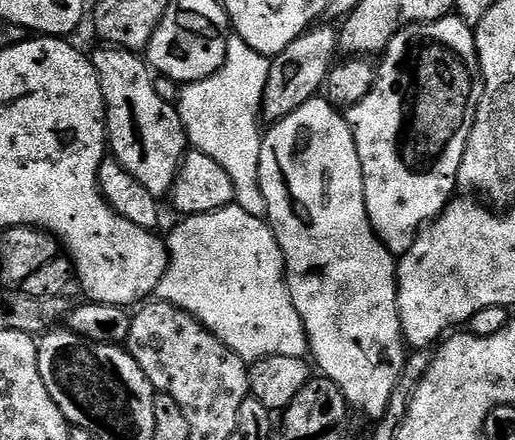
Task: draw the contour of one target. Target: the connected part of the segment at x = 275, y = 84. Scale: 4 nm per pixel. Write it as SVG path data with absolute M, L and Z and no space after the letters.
M324 24L321 30L316 29L305 30L298 40L294 40L294 44L290 44L281 54L271 59L270 80L266 82L262 111L265 123L280 122L290 116L290 112L298 112L302 104L321 93L324 81L328 79L328 74L338 58L338 34L328 24Z

